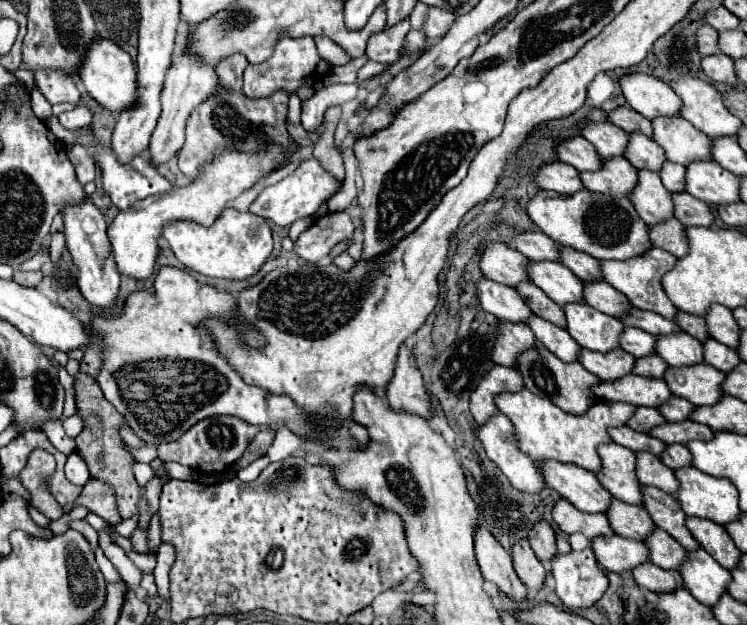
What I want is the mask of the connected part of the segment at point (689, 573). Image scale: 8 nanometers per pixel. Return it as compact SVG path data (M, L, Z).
M703 549L689 553L689 559L681 567L681 575L685 589L707 607L713 607L717 599L727 593L727 585L731 583L731 573L713 561Z

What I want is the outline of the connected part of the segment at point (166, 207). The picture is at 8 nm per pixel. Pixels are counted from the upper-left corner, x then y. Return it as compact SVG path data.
M293 143L289 149L289 155L285 155L279 145L269 145L267 149L257 151L257 153L219 149L215 153L213 163L209 167L205 167L201 171L201 175L191 185L181 187L181 189L173 189L171 193L141 199L133 207L129 207L127 211L121 211L109 223L109 229L107 229L119 273L129 275L133 279L147 279L153 273L155 257L159 251L157 241L161 237L161 229L165 223L169 223L173 219L191 219L191 221L197 221L201 225L211 225L221 215L221 211L227 207L227 201L239 197L239 193L243 189L251 187L261 177L265 177L265 175L281 169L283 165L287 165L293 151L295 151Z

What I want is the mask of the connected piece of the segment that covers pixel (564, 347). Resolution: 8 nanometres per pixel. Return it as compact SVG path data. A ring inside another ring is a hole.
M533 315L529 319L529 327L533 329L539 343L545 345L551 353L555 353L561 361L565 361L565 363L579 361L581 347L577 347L577 343L573 343L573 339L569 339L569 333L565 329L561 329L537 315Z

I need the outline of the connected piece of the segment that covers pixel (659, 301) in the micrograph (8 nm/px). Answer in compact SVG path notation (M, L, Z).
M653 247L645 255L639 255L639 257L627 259L627 261L601 261L601 271L603 271L603 279L609 285L613 285L617 291L621 291L623 295L627 295L629 301L633 303L633 307L659 313L665 319L677 319L679 309L673 307L671 299L665 295L665 289L661 287L661 277L675 263L677 263L675 255L669 255L669 253L661 251L659 247Z

